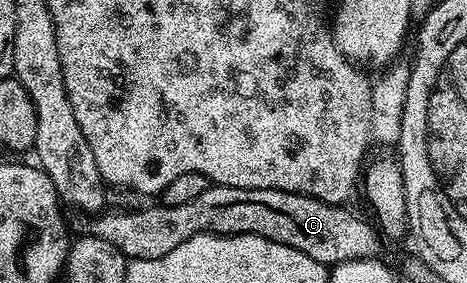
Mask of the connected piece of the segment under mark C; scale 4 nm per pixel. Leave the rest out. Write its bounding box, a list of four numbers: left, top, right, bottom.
[88,183,383,267]

